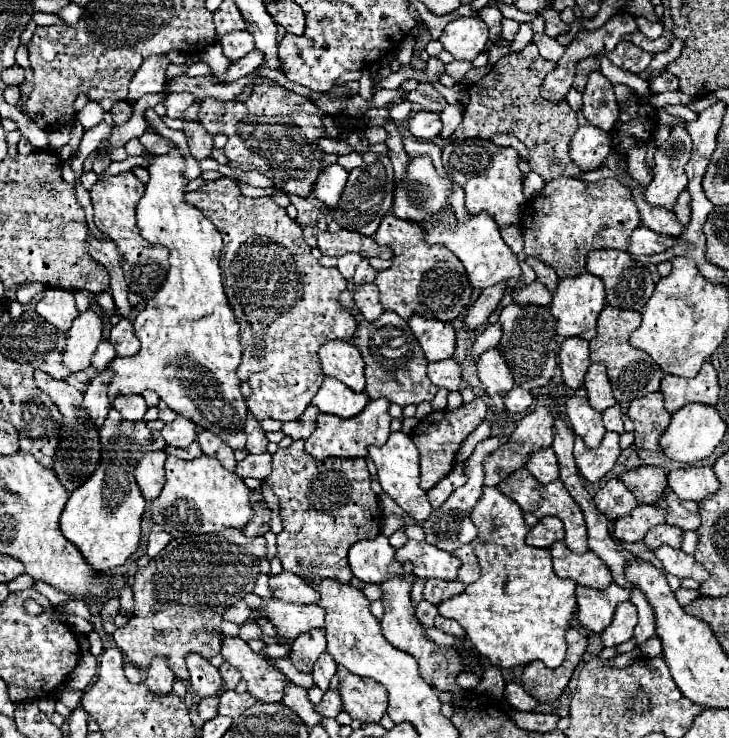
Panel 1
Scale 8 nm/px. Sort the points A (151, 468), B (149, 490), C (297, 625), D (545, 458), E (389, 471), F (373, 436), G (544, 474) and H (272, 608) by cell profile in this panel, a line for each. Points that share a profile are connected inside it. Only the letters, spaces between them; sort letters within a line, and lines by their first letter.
A B
C H
D G
E
F

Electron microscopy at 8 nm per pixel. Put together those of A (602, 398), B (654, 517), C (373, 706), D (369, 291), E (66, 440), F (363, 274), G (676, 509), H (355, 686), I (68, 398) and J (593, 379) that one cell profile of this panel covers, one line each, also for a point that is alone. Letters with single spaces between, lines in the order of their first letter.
A J
B
C H
D
E I
F
G

